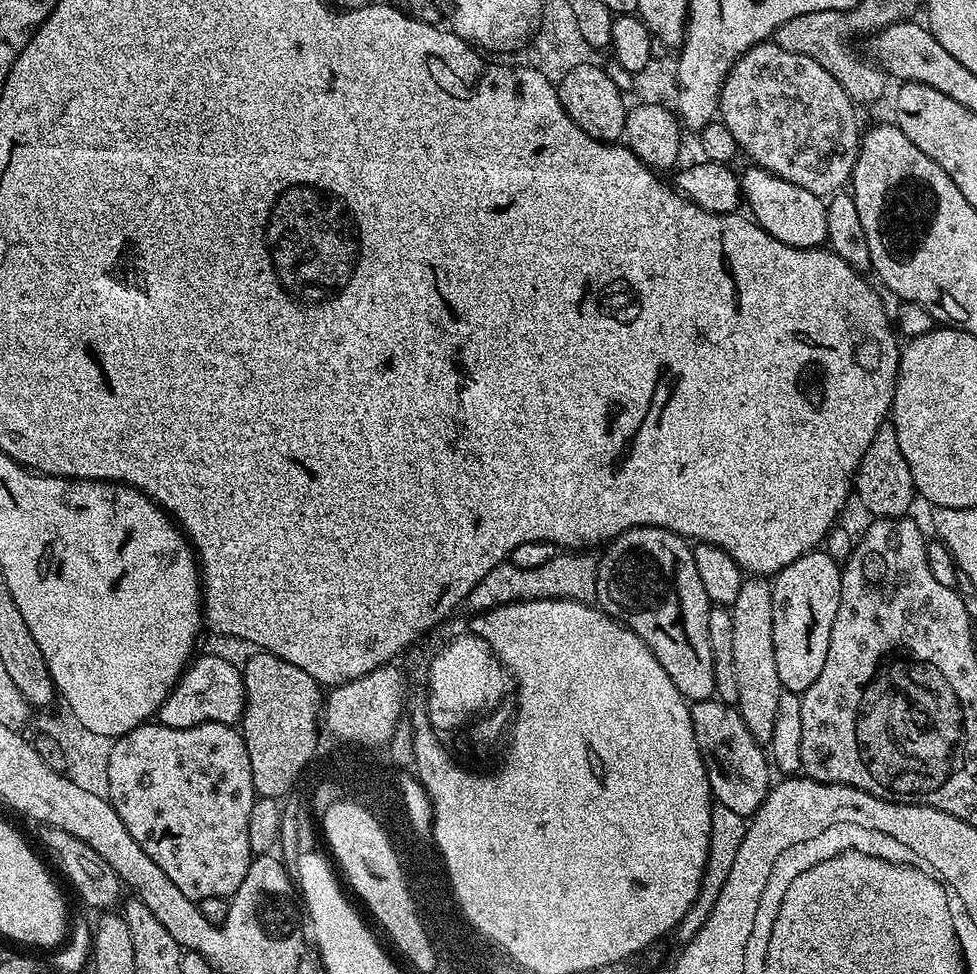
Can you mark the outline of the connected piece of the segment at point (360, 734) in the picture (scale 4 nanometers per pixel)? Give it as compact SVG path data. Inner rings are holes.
M395 663L383 664L362 678L341 684L341 690L334 692L329 704L329 723L336 732L368 743L382 741L388 736L400 708L400 694L406 685L403 670L396 667Z

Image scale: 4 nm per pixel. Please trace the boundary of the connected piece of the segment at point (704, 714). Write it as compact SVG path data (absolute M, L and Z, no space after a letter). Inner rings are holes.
M719 698L695 701L688 713L698 750L704 756L713 801L734 810L734 814L750 818L762 806L770 787L770 760L765 749L750 734L746 722L742 722L739 708Z

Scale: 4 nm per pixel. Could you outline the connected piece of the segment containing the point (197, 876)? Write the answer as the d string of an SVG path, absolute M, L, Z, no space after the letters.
M149 722L140 724L134 730L130 730L125 736L117 736L113 742L113 750L110 751L109 760L109 796L118 818L130 830L130 838L162 866L162 871L178 890L186 898L194 901L205 900L222 896L231 897L232 893L242 886L242 878L246 878L246 870L252 864L254 854L250 850L250 806L258 799L254 790L254 778L250 774L250 754L246 754L246 742L243 735L231 724L195 724L189 728L168 728L165 724L159 722Z

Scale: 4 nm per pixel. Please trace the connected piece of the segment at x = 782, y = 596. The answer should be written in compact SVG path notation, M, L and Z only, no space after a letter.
M813 550L790 562L790 566L777 572L771 581L774 602L774 662L778 665L778 682L785 692L803 694L810 686L814 686L814 678L822 674L826 650L830 650L830 630L834 626L834 614L838 614L841 571L841 565L830 558L826 550Z

